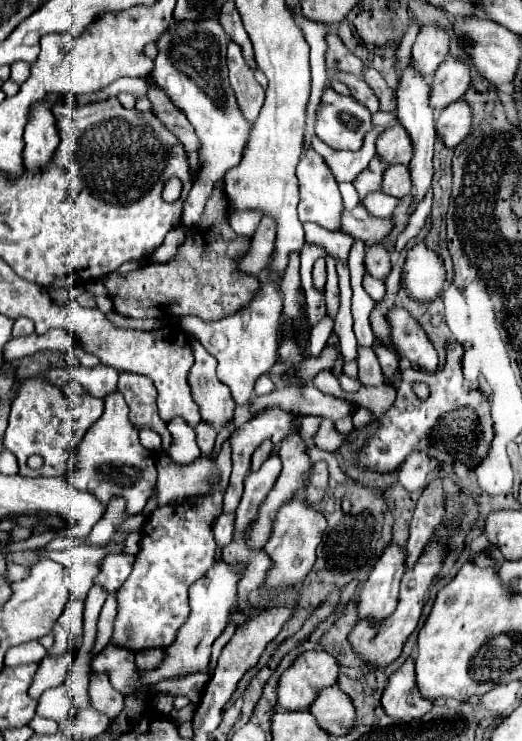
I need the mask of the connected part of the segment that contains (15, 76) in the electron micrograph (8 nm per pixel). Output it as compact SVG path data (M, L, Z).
M18 61L18 63L10 65L10 69L12 69L10 71L10 79L14 83L18 83L18 85L22 85L30 75L30 65L26 65L26 61Z

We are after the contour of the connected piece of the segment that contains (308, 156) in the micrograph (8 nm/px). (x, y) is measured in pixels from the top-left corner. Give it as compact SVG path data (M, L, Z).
M314 149L302 153L300 163L296 167L296 177L300 181L300 203L298 203L300 221L302 223L312 221L332 233L340 233L340 217L342 217L344 205L342 205L342 197L338 191L338 183L336 183L334 175L330 173L330 169L326 167L324 159L320 155L316 155Z

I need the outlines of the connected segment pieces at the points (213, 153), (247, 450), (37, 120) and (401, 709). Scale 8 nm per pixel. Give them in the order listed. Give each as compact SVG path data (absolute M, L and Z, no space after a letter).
M218 19L206 21L182 21L172 23L170 29L158 39L160 53L154 59L154 81L166 89L172 103L182 109L188 121L194 125L200 139L198 159L200 167L194 173L194 187L184 203L182 223L194 229L202 219L206 201L212 197L218 181L224 179L226 171L242 161L246 141L250 139L252 123L242 117L234 89L230 89L228 65L226 65L228 37L222 31Z
M266 407L266 409L260 409L258 413L254 413L252 419L248 419L244 425L240 425L232 431L232 435L228 437L230 447L232 447L232 475L230 475L230 487L224 493L224 511L226 513L238 509L238 503L242 497L242 483L244 483L244 477L250 473L250 457L252 457L254 449L260 443L264 443L266 439L272 443L280 443L290 433L290 429L292 429L290 423L292 423L290 413L286 413L280 407Z
M34 105L24 131L24 165L30 173L38 173L58 147L58 131L54 115L46 105Z
M408 657L404 665L390 675L382 695L382 707L386 715L404 721L418 719L434 707L434 701L422 697L414 685L414 657Z

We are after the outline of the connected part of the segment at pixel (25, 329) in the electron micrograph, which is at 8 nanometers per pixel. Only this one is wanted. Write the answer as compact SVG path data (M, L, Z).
M20 317L14 321L12 325L12 337L18 337L18 335L26 335L26 333L32 333L34 329L34 323L32 319L26 319L26 317Z

